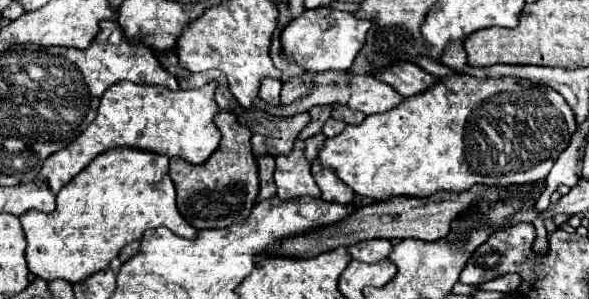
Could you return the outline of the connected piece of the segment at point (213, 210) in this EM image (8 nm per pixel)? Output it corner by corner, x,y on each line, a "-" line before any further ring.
227,111
215,115
215,125
221,131
221,143
203,165
191,165
181,157
171,157
169,161
169,177
177,189
179,213
195,229
217,229
241,223
251,213
259,195
259,171
251,151
251,131

